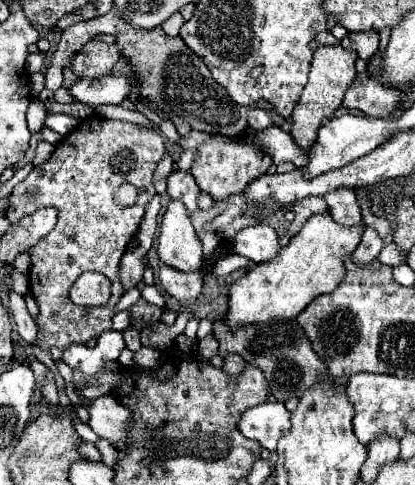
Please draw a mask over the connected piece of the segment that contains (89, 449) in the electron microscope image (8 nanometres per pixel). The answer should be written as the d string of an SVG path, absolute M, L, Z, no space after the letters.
M83 442L82 446L79 446L78 451L82 457L87 457L87 459L92 461L101 460L100 452L98 452L94 443Z

